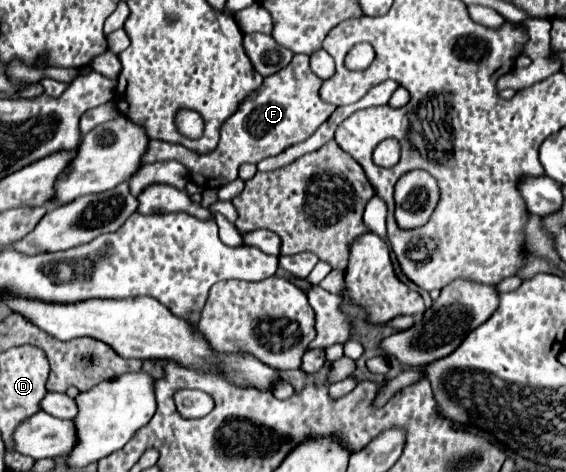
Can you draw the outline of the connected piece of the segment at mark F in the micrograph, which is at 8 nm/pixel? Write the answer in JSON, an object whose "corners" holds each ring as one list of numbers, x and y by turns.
{"corners":[[294,54,288,68,264,78,262,86,254,94,250,94,242,102,240,110,224,122,220,144,214,152,198,156,196,152,184,148,182,144,150,140,148,150,142,156,142,164,176,160,188,168,190,178,196,186,202,186,202,188,226,186,228,182,238,178,238,168,242,164,246,162,258,164,260,160,268,156,276,156,284,152,292,144,304,142,308,136,316,132,316,128,324,120,328,120,328,116,336,110,336,106,320,100,318,96,320,86,322,86,322,80,310,70,308,56]]}

